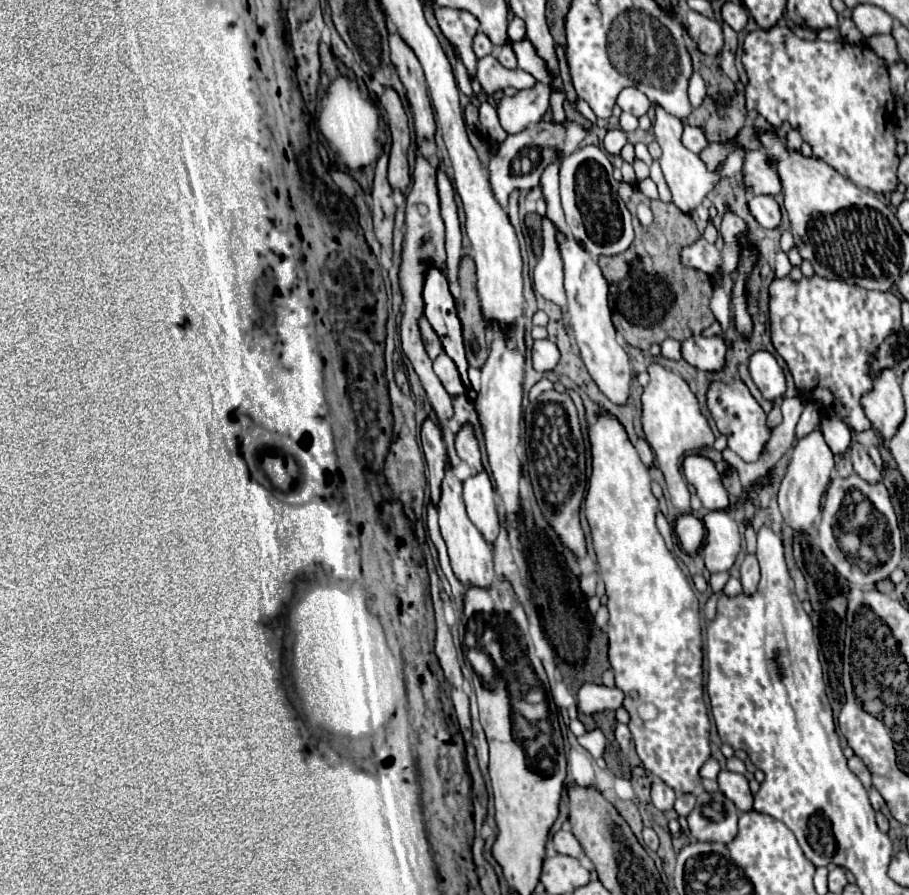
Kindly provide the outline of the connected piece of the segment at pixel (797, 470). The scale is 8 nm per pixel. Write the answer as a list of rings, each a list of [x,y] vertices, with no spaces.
[[[814,431],[808,437],[798,441],[798,445],[794,447],[792,461],[788,465],[788,471],[786,471],[786,475],[780,483],[780,491],[778,491],[780,511],[784,515],[784,521],[794,531],[802,531],[806,535],[816,533],[818,521],[820,521],[820,499],[826,493],[832,469],[834,469],[834,455],[832,455],[830,447],[826,445],[820,431]]]

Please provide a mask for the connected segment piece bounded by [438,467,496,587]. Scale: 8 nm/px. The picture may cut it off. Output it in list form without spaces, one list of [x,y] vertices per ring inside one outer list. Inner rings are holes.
[[[452,467],[446,469],[446,477],[442,481],[442,499],[440,499],[440,531],[448,547],[452,571],[458,577],[458,581],[464,587],[490,587],[496,581],[494,565],[492,565],[492,551],[480,531],[474,527],[474,523],[466,515],[464,499],[462,499],[462,485],[454,477]]]

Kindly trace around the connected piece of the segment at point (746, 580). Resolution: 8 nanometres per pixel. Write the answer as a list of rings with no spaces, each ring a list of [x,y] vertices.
[[[746,555],[742,567],[740,567],[740,581],[744,587],[744,595],[752,595],[756,591],[756,585],[760,581],[760,567],[754,555]]]

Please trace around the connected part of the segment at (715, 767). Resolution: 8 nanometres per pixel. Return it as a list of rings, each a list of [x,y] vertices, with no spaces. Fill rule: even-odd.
[[[710,757],[710,759],[704,763],[704,767],[700,769],[700,775],[702,775],[702,777],[708,777],[708,779],[716,779],[716,777],[718,777],[718,771],[720,771],[720,763],[718,763],[714,757]]]

